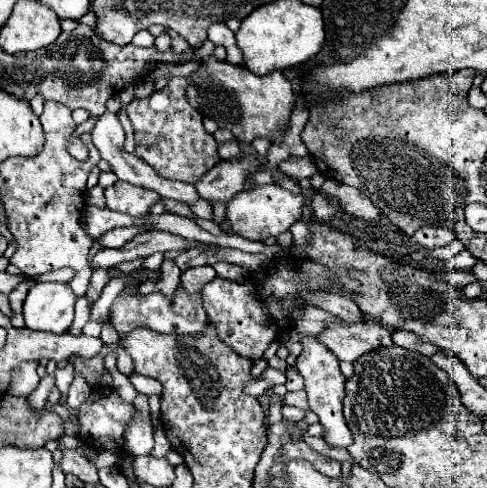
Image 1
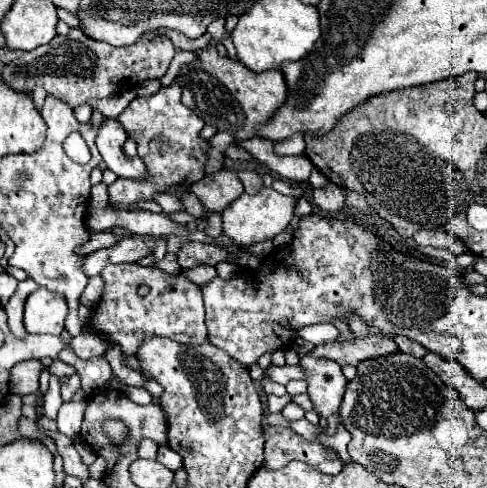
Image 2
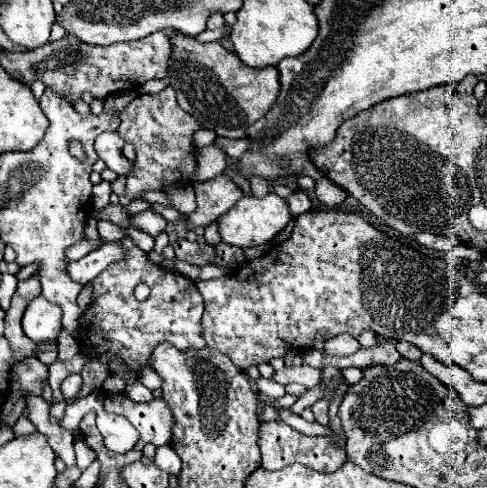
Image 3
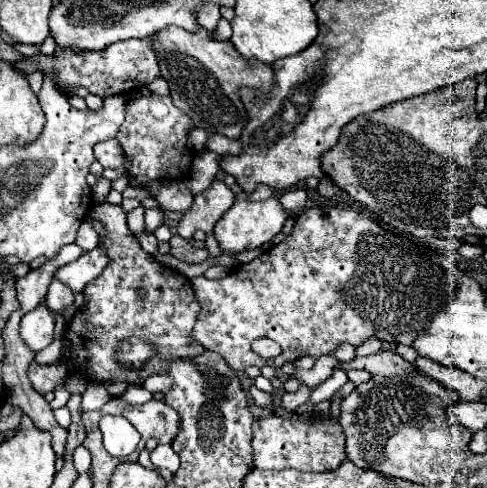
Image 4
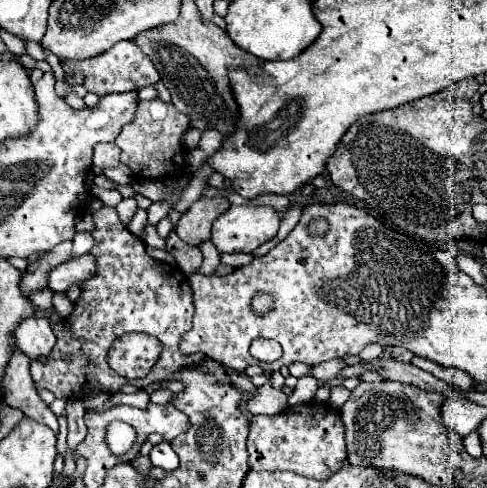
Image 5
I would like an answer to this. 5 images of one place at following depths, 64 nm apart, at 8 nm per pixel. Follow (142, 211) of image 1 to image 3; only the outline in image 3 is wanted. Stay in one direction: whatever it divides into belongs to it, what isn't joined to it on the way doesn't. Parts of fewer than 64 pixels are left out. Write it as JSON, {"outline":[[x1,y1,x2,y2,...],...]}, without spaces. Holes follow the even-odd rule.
{"outline":[[166,86,158,94,136,96,122,112,118,132,126,142,134,144,136,168,126,178,124,196,134,200,148,190,164,190,176,182,192,182,196,174,196,146,194,132,200,130,200,122,184,112,176,102,176,90]]}

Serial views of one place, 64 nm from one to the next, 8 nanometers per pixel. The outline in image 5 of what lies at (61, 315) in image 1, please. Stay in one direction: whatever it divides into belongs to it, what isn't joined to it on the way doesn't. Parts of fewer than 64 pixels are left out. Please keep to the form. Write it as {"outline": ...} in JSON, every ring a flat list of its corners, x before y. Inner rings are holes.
{"outline":[[30,316,16,328,14,332,18,340,18,348,28,354,30,358,38,358,42,354,50,354,50,350,56,344,56,336,52,332,52,324,48,318,42,316]]}

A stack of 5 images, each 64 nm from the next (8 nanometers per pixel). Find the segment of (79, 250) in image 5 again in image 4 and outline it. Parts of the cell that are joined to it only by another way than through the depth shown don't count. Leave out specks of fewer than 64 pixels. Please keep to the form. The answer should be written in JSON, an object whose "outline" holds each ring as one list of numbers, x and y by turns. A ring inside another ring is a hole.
{"outline":[[87,218,82,222,77,232,76,244,84,251,92,250,99,243,99,234,93,228,93,220]]}

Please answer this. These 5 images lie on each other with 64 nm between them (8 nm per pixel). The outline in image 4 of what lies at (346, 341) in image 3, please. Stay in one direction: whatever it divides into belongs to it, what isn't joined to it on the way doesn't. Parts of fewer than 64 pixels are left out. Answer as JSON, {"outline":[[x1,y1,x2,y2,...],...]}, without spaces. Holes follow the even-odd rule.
{"outline":[[343,343,339,347,339,350,332,353,332,356,339,361,350,362,350,360,353,360,356,356,356,349,350,344]]}

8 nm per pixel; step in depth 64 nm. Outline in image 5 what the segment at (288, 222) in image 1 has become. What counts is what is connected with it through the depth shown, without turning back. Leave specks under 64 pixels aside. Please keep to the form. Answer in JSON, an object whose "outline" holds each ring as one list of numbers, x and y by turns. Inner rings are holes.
{"outline":[[230,206,216,222,212,224,212,242,220,252,254,252,260,244,272,240,280,228,280,214,272,206]]}

